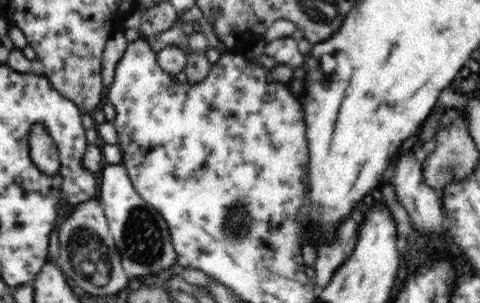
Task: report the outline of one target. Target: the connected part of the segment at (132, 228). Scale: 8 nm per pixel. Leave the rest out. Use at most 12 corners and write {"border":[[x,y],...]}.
{"border":[[106,163],[99,198],[129,278],[173,265],[167,222]]}

